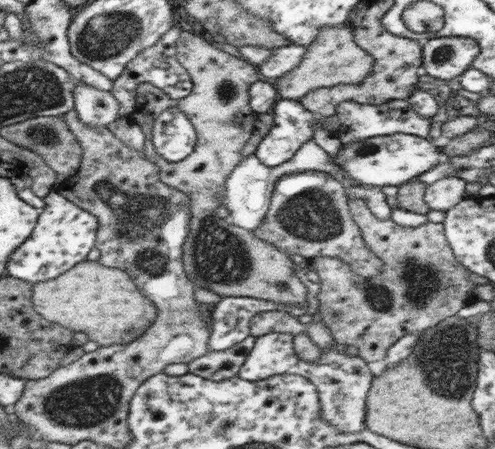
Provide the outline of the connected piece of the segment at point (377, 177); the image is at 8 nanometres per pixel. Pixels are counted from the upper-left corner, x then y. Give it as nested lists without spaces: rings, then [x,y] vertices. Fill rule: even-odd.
[[[404,133],[367,138],[344,145],[330,159],[343,171],[345,177],[351,177],[361,186],[373,185],[378,189],[385,185],[400,186],[413,181],[419,174],[423,174],[446,158],[441,149],[429,140]]]

